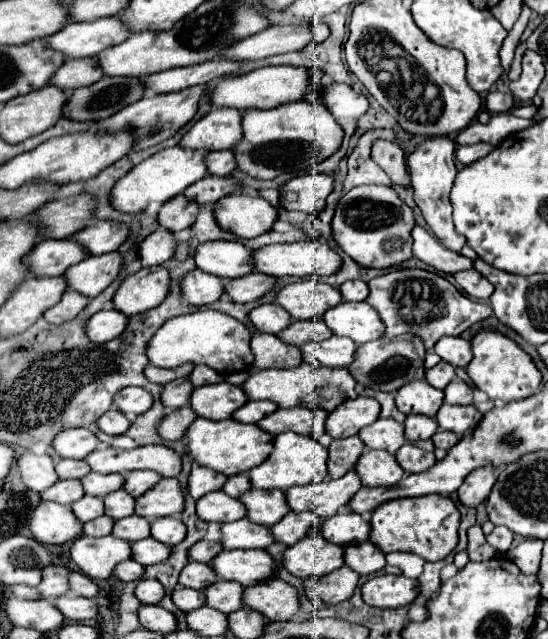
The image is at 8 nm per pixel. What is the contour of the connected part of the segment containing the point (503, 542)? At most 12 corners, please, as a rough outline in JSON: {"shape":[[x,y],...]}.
{"shape":[[496,526],[486,537],[491,546],[504,554],[514,534],[505,526]]}

